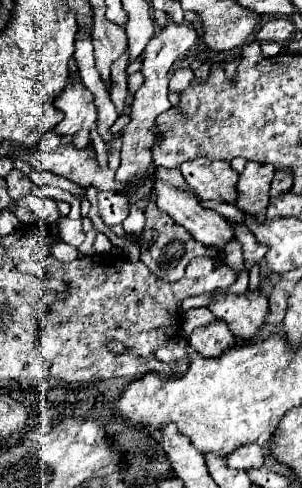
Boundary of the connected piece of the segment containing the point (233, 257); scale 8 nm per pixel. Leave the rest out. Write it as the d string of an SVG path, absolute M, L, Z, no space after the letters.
M231 241L227 247L225 247L225 255L223 255L223 259L225 259L225 263L229 265L229 267L233 267L233 271L239 275L241 271L243 271L243 253L241 253L241 245L237 243L237 241Z

